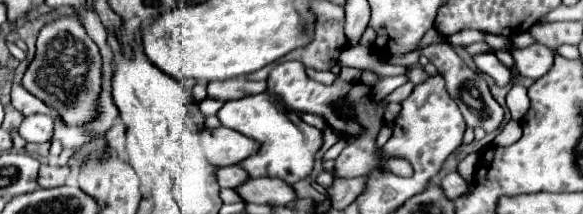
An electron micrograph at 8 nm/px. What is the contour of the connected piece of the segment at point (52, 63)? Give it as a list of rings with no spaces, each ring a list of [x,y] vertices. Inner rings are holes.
[[[76,16],[60,18],[40,30],[36,42],[36,58],[28,66],[22,86],[54,108],[62,120],[70,126],[80,126],[94,118],[96,114],[96,96],[102,86],[100,78],[100,54],[96,44],[86,36],[82,24]],[[98,70],[98,78],[96,76]]]

